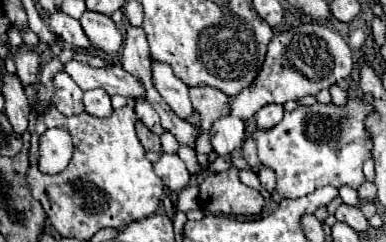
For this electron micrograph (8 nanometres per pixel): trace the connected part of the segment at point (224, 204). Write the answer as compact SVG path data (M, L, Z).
M235 165L221 173L209 173L199 189L199 203L209 213L257 215L263 209L263 195L241 183Z

